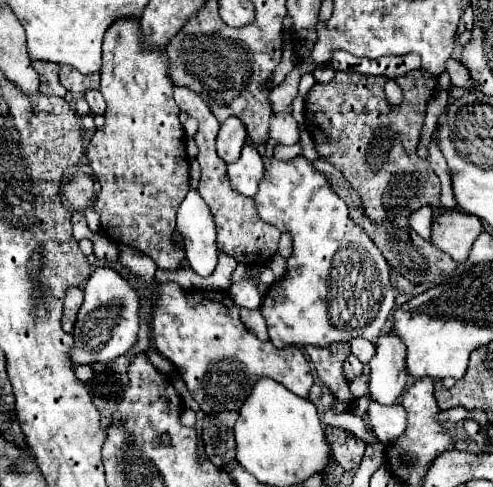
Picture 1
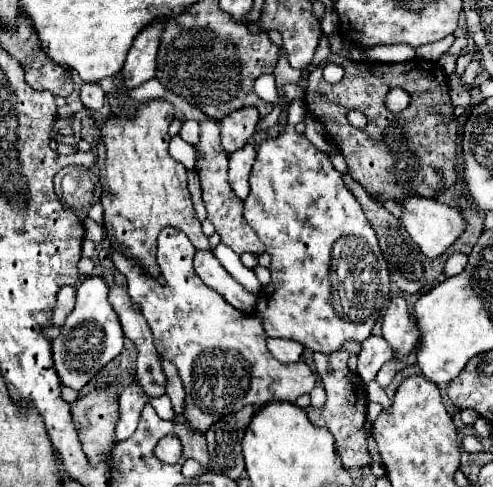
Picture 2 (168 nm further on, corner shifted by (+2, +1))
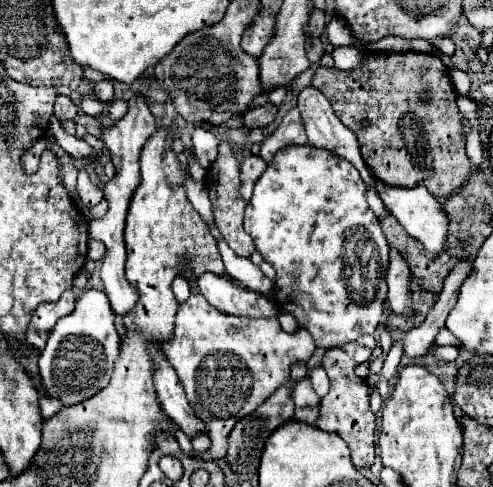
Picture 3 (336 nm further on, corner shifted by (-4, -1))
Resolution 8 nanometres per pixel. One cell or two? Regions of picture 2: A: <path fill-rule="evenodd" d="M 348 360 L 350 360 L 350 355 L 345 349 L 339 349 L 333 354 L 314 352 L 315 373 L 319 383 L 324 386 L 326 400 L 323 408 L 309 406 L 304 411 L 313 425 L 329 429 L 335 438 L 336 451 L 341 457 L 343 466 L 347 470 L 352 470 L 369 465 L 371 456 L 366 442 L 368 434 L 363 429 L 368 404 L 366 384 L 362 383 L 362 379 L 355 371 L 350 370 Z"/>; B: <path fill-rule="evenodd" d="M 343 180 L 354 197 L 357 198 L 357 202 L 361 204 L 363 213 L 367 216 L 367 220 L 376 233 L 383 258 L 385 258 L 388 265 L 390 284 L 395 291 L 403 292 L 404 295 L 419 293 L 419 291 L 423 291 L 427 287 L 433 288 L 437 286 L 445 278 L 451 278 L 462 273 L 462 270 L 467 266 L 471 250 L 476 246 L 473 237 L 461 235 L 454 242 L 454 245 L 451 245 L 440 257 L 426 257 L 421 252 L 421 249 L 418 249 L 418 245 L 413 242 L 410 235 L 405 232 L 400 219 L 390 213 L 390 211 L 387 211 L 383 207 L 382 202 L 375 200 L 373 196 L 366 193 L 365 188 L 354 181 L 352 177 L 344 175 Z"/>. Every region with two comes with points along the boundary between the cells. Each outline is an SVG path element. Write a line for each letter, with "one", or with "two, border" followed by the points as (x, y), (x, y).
A: one
B: two, border (467, 256), (460, 251), (453, 252), (446, 259), (442, 269), (442, 273), (446, 277)

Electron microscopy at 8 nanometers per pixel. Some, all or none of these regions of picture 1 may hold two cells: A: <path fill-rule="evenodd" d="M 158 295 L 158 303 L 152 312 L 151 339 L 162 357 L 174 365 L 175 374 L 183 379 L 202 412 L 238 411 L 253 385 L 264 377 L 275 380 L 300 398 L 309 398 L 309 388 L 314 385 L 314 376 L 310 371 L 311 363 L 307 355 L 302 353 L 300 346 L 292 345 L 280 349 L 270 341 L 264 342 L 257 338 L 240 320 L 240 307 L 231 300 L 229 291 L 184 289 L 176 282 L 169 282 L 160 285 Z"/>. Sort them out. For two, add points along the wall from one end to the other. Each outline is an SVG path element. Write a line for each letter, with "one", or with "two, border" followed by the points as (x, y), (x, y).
A: one

